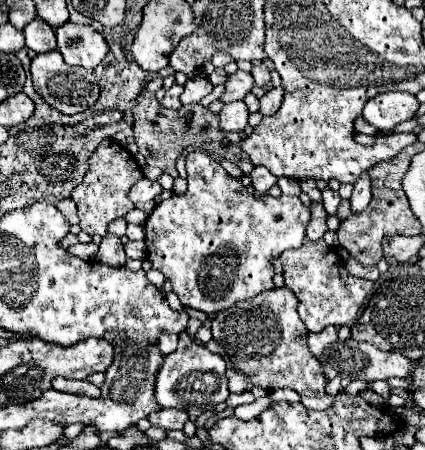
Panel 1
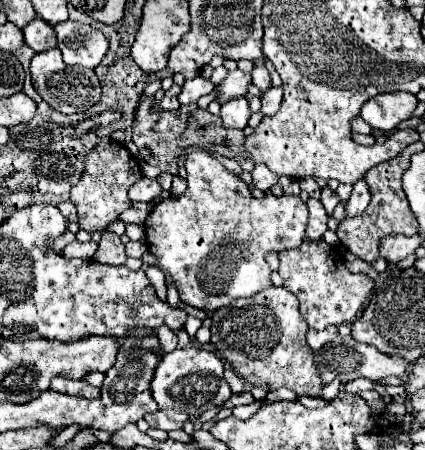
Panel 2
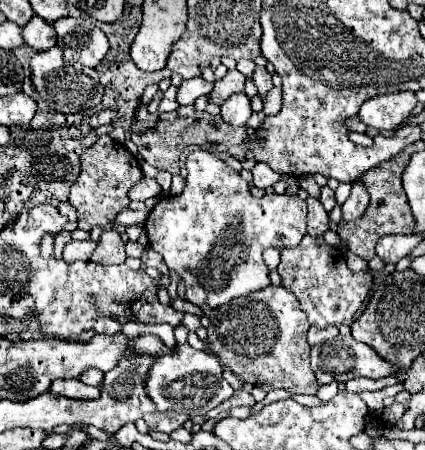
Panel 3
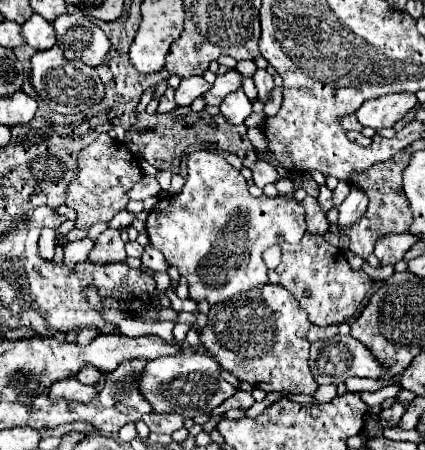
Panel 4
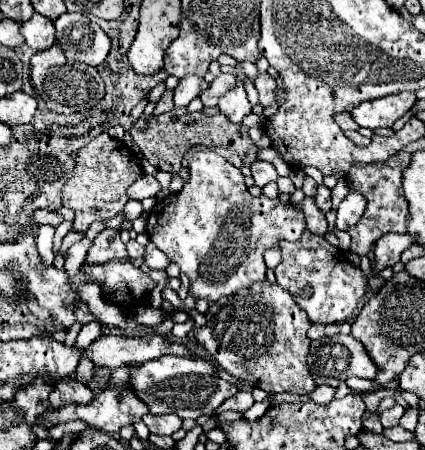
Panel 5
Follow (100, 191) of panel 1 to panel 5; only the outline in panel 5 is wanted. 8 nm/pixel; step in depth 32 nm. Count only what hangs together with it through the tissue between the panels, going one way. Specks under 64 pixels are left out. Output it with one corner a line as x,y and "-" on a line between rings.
106,132
90,140
84,148
78,150
72,178
62,188
62,204
74,210
72,230
86,232
92,222
104,222
120,214
124,204
128,202
128,186
136,182
140,176
142,168
138,164
138,158
124,142
110,138

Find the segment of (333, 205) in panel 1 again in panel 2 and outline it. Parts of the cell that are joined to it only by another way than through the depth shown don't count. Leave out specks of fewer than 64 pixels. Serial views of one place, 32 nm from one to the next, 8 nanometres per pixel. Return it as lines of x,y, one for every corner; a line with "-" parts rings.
326,186
326,188
322,188
322,198
320,198
320,202
322,202
322,206
326,208
326,212
332,214
334,208
336,208
336,204
338,204
338,196
336,196
334,190
330,190
330,188

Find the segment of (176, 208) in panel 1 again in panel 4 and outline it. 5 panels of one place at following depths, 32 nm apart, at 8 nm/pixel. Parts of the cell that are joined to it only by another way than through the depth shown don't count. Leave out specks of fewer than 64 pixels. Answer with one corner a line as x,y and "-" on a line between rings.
196,150
188,154
188,178
180,194
162,198
154,210
148,214
146,232
156,250
160,250
170,266
176,266
182,276
188,278
190,298
194,302
206,300
210,304
218,304
220,300
228,300
238,296
240,292
252,290
254,286
268,282
268,268
262,260
262,252
280,242
300,242
306,232
304,224
304,208
294,198
270,198
260,196
254,198
248,192
248,184
240,170
230,166
218,152

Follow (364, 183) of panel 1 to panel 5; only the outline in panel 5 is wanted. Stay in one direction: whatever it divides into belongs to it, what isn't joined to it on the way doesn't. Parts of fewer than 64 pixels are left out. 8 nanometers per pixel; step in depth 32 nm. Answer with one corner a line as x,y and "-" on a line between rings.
350,192
336,210
336,230
347,231
348,228
352,228
360,220
362,212
364,196
360,196
358,192

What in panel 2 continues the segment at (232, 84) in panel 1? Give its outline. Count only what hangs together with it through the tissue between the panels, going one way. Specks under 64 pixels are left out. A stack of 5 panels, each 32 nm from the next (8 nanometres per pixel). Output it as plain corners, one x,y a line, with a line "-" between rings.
240,70
228,72
228,76
218,84
216,102
222,104
222,102
228,102
232,96
244,96
250,80
252,78
248,74
244,74
244,72
240,72

